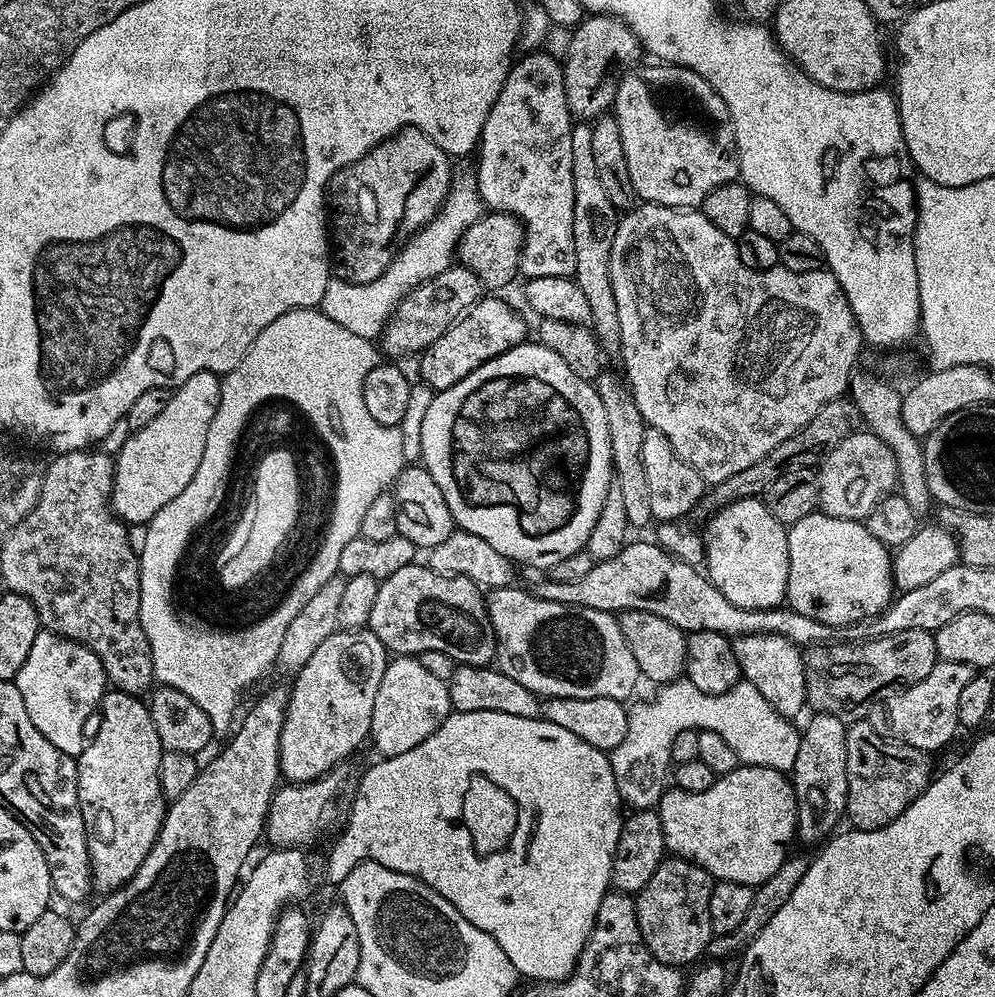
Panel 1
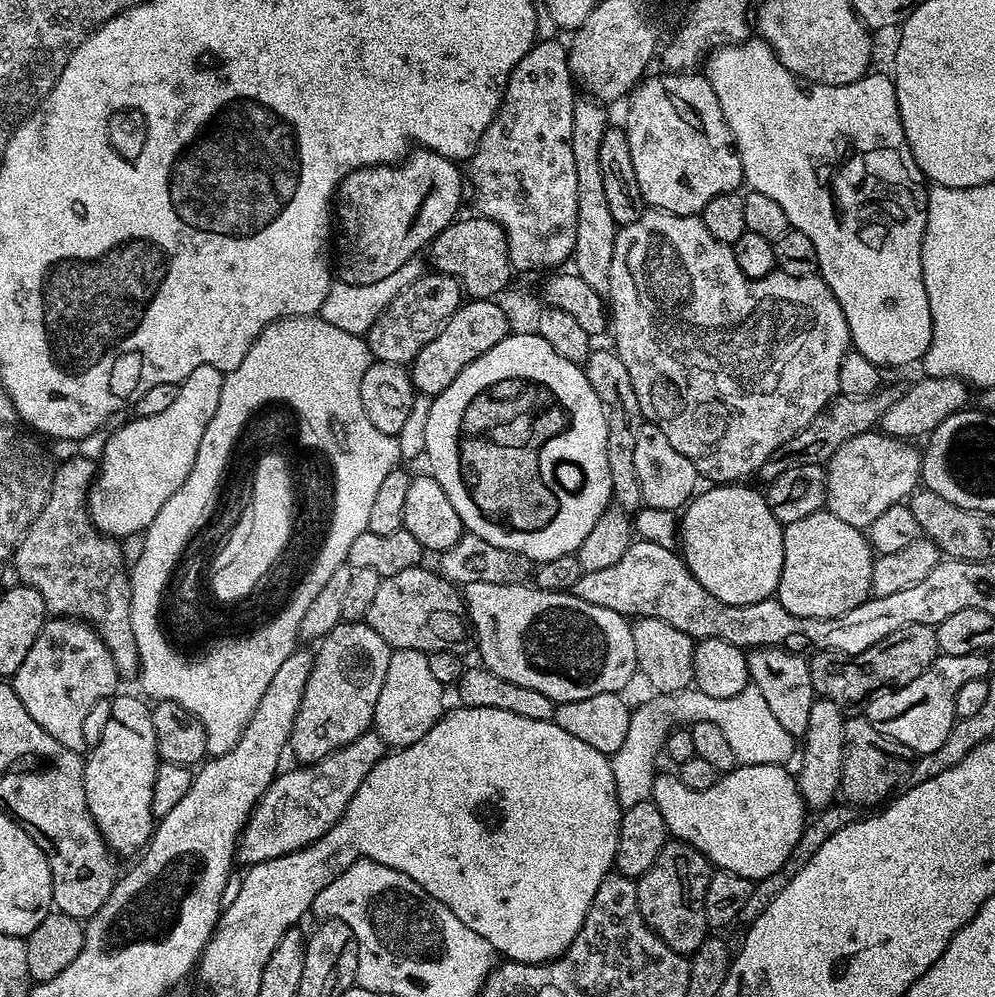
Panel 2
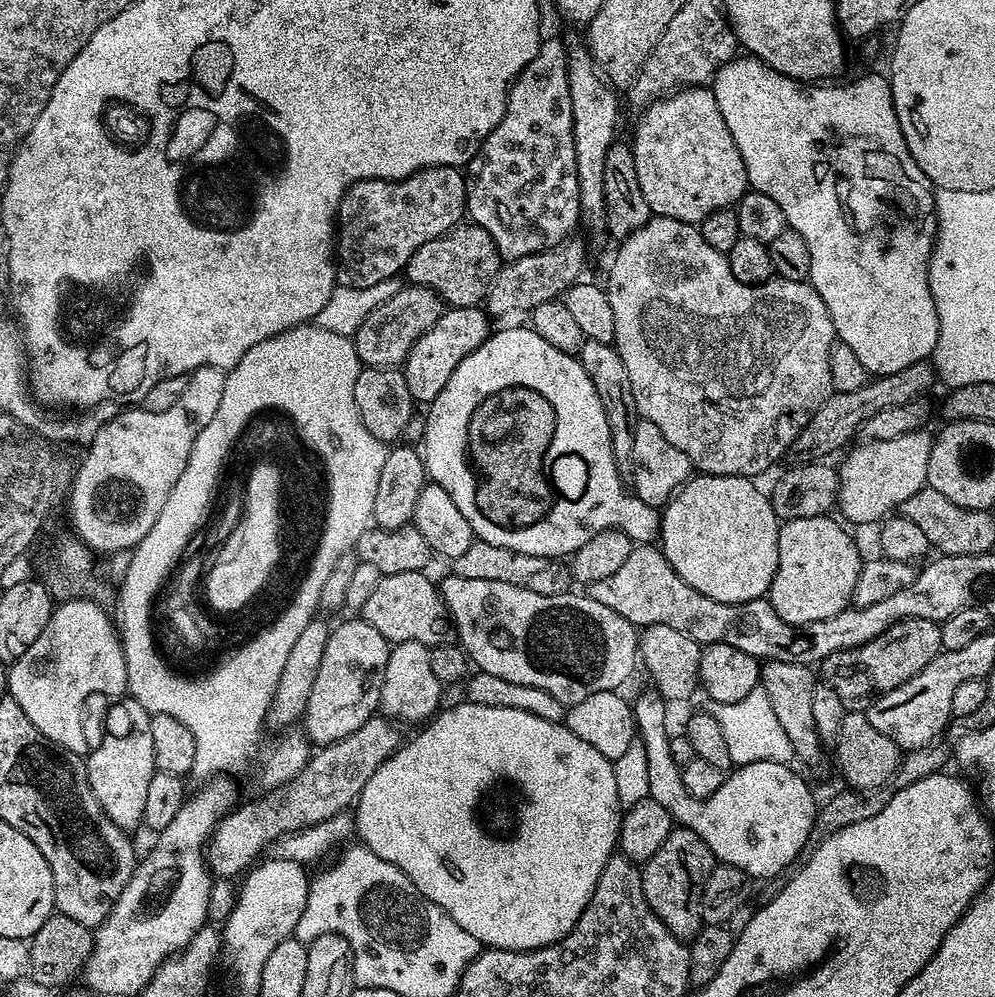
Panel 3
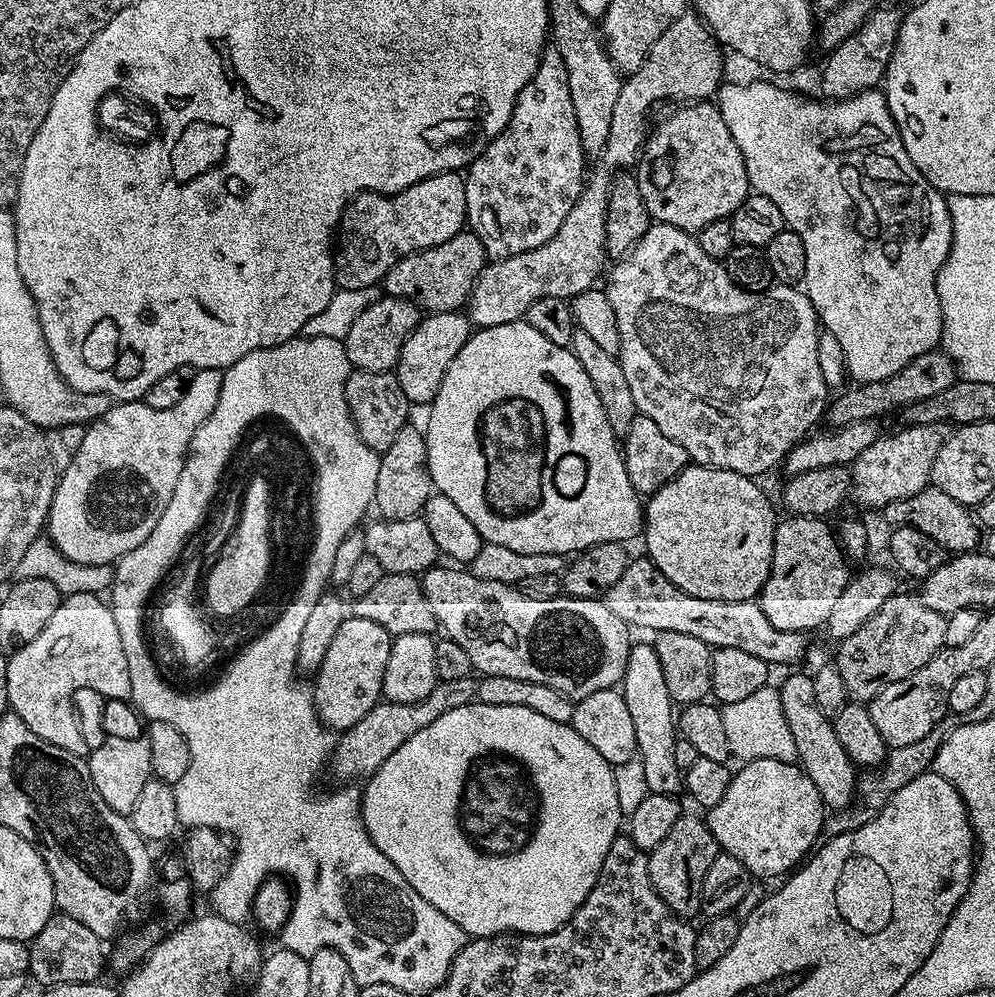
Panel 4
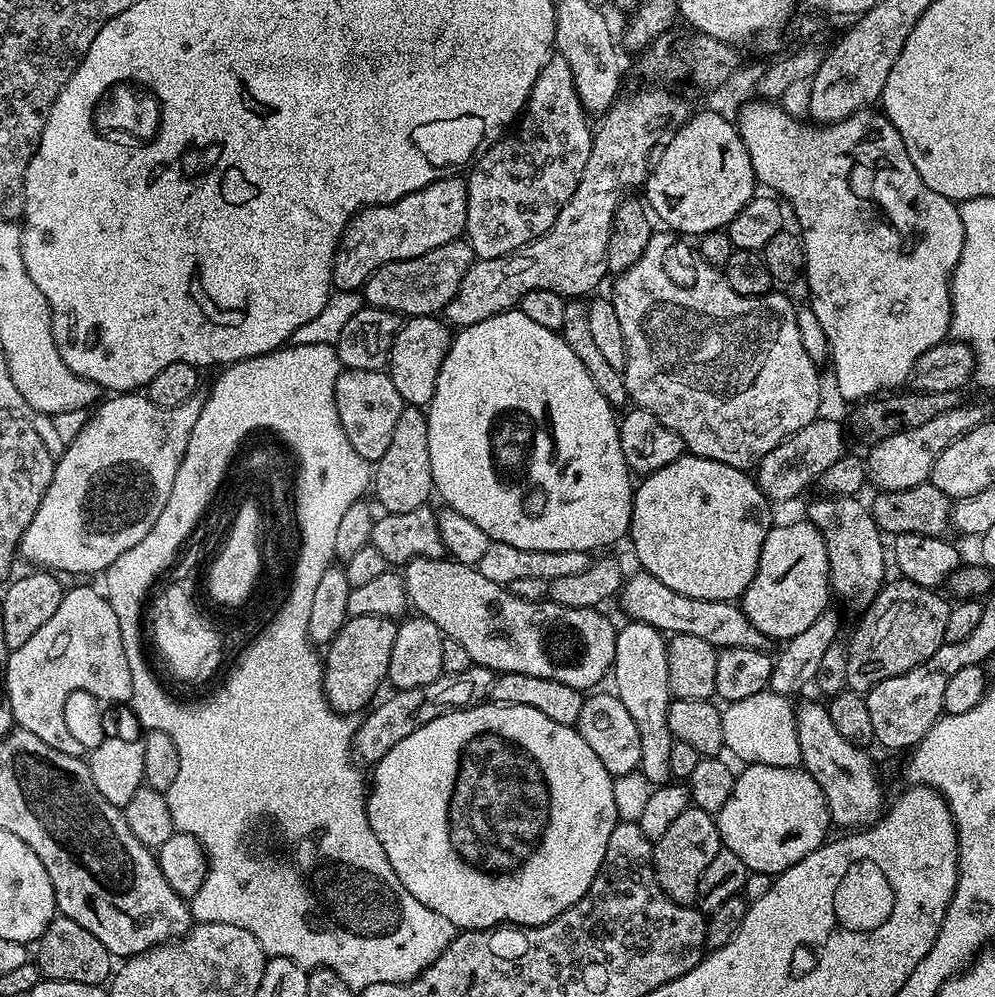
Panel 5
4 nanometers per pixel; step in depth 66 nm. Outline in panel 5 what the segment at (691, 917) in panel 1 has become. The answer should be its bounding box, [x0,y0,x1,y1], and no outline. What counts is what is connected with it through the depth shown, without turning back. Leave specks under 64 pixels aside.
[652,806,721,905]

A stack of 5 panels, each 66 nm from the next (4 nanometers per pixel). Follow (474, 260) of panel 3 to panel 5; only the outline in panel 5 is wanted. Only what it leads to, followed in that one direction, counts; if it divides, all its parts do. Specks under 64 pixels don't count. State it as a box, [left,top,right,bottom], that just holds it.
[362,238,473,318]

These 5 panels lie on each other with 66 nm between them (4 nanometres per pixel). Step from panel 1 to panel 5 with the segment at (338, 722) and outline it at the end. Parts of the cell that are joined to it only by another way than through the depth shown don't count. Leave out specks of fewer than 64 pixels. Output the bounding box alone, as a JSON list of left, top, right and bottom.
[322,616,397,713]

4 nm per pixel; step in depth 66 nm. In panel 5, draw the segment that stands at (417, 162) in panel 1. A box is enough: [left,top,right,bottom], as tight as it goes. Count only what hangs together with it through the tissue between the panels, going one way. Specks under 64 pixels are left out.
[332,174,468,292]

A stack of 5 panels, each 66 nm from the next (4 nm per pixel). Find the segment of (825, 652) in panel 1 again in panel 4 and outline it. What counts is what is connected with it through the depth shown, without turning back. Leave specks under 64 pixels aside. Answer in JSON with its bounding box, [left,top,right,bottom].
[834,594,947,702]

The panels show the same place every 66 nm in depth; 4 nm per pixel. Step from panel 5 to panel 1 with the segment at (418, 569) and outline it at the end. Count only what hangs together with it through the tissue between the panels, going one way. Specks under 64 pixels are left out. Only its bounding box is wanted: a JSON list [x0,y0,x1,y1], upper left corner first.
[486,587,642,702]

